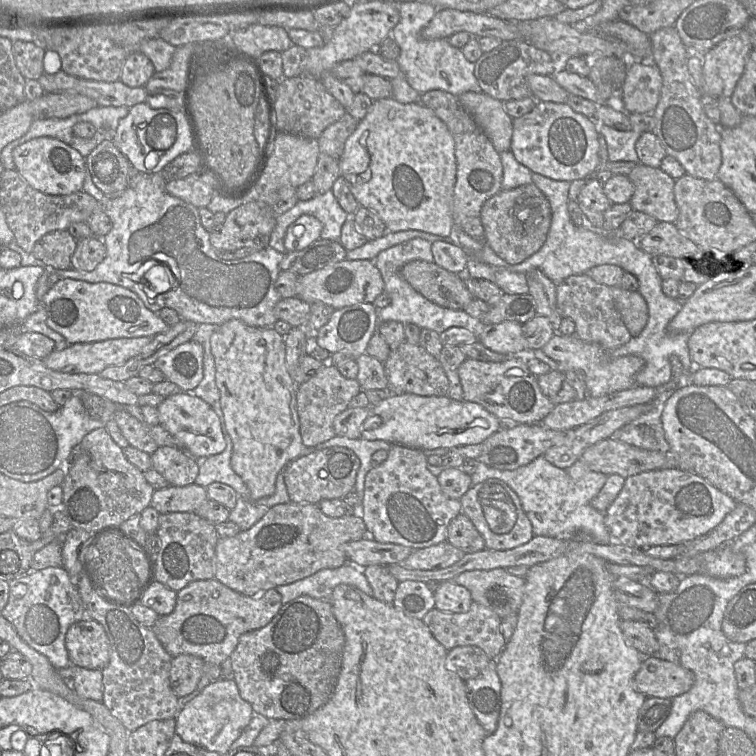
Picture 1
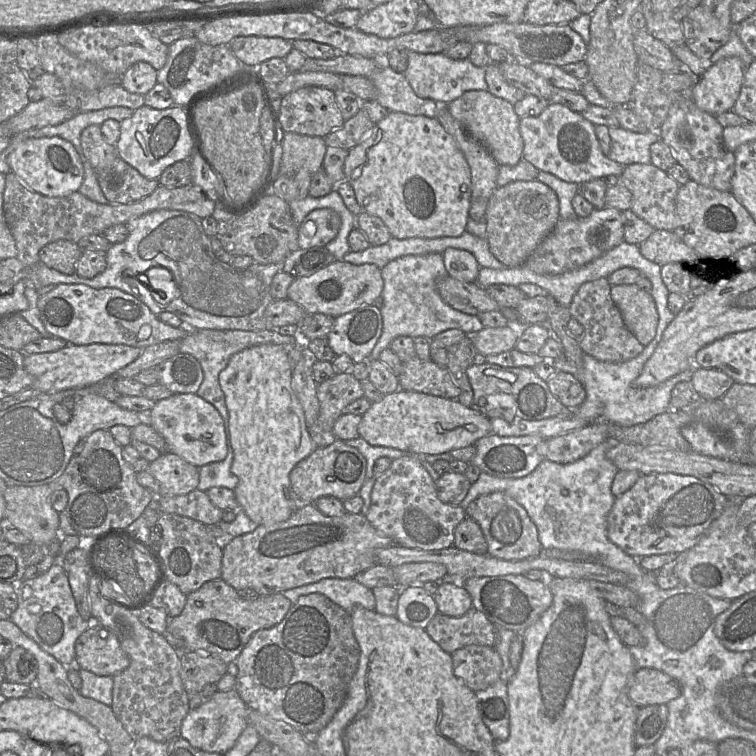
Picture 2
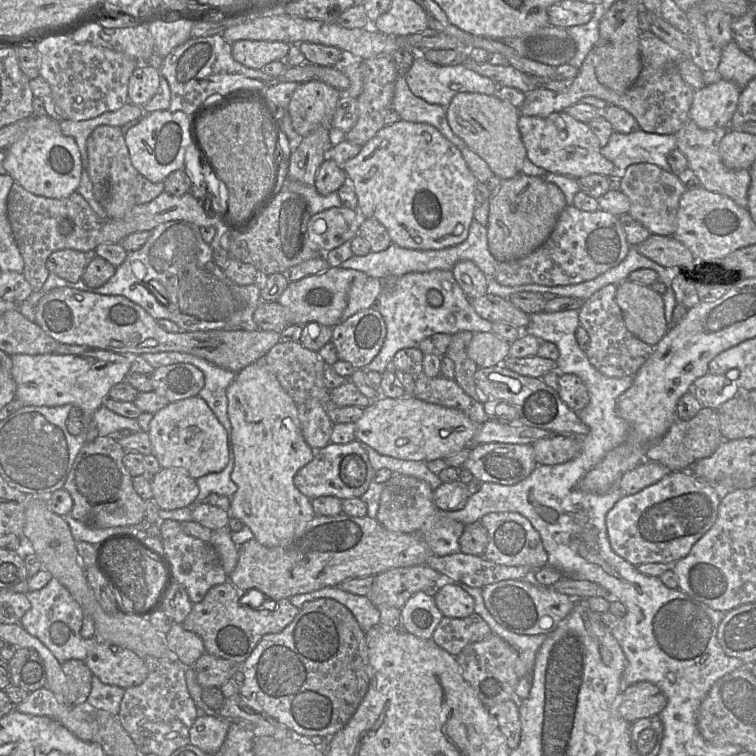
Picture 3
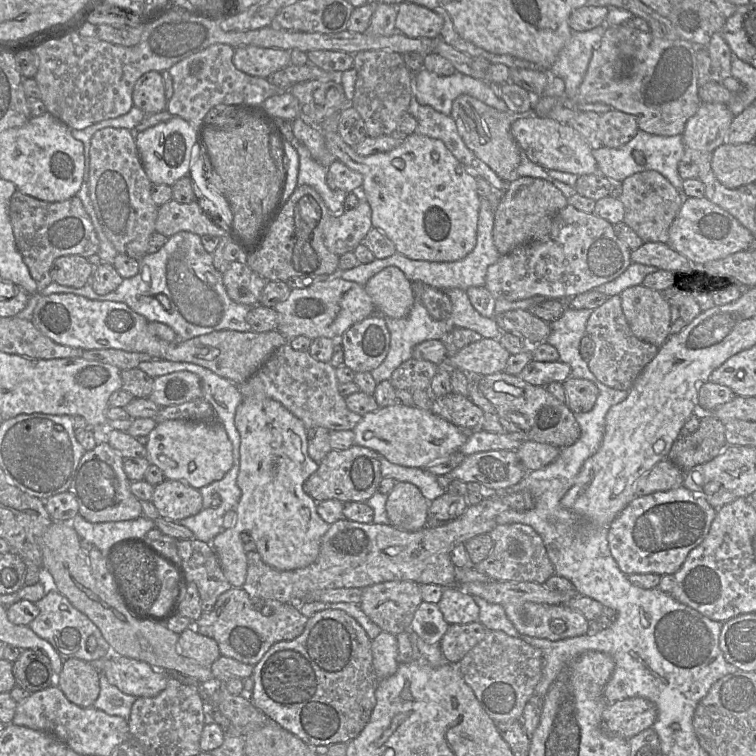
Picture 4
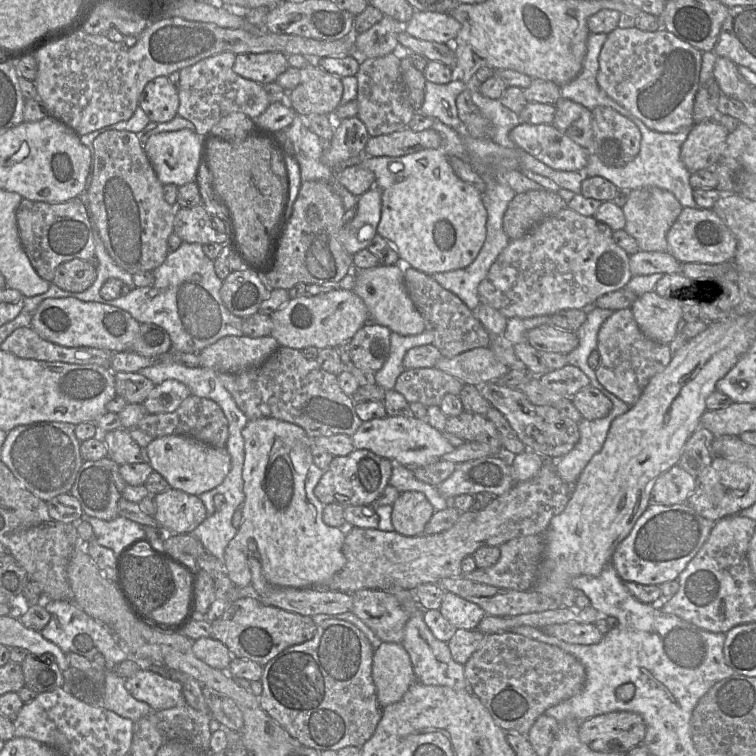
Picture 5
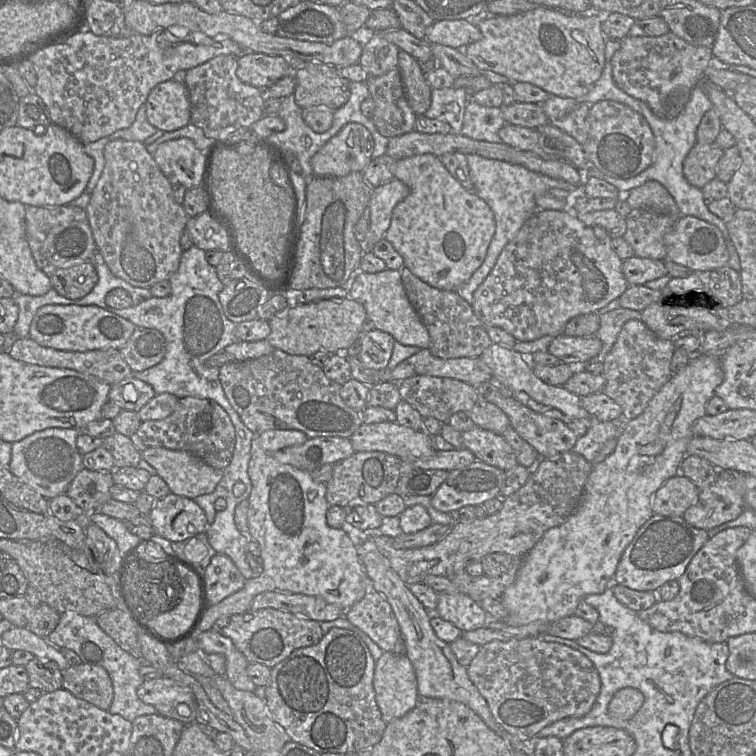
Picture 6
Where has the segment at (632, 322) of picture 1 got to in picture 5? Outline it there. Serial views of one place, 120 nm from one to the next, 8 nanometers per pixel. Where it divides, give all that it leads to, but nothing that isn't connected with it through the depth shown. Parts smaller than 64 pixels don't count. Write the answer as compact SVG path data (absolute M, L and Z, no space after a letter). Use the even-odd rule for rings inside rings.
M656 292L638 295L630 307L633 317L641 331L650 339L660 344L669 344L677 333L677 323L682 318L680 300L661 297Z

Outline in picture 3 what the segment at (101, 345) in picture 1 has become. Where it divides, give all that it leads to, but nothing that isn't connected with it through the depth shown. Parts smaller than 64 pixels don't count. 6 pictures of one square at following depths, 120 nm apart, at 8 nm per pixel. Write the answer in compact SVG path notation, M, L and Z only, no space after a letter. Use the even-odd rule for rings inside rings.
M92 349L80 355L11 355L12 377L16 383L15 399L22 401L24 406L55 407L72 404L79 407L85 425L86 443L89 443L98 437L92 415L104 404L110 389L126 379L132 365L132 356L102 349Z

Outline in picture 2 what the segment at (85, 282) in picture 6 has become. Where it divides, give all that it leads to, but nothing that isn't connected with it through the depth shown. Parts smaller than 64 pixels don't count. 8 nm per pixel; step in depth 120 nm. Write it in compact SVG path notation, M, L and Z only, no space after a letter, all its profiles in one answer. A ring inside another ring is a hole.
M57 240L42 247L39 251L39 258L40 262L49 268L71 275L75 273L76 263L82 251L83 249L75 242Z

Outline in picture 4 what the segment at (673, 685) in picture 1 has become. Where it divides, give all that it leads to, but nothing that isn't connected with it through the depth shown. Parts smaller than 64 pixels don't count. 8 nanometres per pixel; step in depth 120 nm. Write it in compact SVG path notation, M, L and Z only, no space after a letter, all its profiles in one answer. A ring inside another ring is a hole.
M642 697L627 698L609 704L602 713L601 729L609 737L631 739L653 726L656 705Z

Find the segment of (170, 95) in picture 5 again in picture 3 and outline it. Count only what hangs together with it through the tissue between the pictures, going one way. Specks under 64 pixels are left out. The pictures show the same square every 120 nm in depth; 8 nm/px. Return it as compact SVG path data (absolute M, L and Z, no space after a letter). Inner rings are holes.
M137 65L128 82L128 101L144 106L158 91L161 75L159 69Z

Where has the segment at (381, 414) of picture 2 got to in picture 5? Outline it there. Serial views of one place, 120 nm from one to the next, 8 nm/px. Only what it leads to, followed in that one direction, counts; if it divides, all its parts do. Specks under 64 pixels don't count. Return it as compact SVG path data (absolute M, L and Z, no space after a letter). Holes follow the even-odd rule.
M389 416L363 422L351 436L355 449L367 449L374 454L391 460L394 464L416 468L432 464L444 454L455 449L445 434L433 428L428 422L404 416Z

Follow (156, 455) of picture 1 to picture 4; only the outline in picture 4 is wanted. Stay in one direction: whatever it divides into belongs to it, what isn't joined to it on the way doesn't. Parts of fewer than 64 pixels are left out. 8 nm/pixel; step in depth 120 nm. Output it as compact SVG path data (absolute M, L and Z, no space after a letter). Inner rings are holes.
M166 478L154 486L152 502L161 518L174 522L180 522L203 509L203 498L198 489L181 481Z

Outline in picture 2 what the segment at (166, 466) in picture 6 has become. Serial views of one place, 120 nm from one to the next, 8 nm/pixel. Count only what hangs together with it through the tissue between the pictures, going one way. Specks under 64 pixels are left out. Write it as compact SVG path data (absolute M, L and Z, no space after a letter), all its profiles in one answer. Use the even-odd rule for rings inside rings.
M196 393L173 394L155 403L151 410L151 426L165 439L167 451L201 467L219 462L227 456L223 419L217 409Z

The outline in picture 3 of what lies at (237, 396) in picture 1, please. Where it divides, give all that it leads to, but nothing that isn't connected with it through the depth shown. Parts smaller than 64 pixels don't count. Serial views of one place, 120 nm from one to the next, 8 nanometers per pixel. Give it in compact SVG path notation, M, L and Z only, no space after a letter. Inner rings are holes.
M264 357L236 373L226 395L234 450L231 479L238 487L229 513L248 526L262 545L288 545L316 515L311 500L297 489L293 479L317 451L306 443L297 405L266 368Z

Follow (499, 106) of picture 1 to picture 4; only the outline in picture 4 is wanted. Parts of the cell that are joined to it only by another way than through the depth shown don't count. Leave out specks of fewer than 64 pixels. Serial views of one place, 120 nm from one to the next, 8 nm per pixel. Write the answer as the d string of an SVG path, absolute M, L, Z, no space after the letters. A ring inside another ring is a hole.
M469 95L458 96L452 104L451 118L465 145L502 180L512 182L519 175L520 148L511 134L513 113L498 111Z

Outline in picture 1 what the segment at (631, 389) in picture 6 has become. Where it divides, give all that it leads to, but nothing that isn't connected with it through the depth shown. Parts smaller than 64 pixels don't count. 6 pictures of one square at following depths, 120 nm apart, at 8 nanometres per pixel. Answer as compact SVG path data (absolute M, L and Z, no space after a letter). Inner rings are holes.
M586 274L572 275L556 285L557 308L562 317L570 318L576 326L576 336L596 343L608 352L625 345L632 338L616 307L610 287L595 282Z

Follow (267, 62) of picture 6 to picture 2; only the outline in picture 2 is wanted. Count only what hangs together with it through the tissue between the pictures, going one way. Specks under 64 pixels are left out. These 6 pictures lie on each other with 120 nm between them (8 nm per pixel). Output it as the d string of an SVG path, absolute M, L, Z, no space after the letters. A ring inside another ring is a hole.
M238 36L229 43L234 56L249 68L271 58L283 58L292 50L291 41L280 37Z

